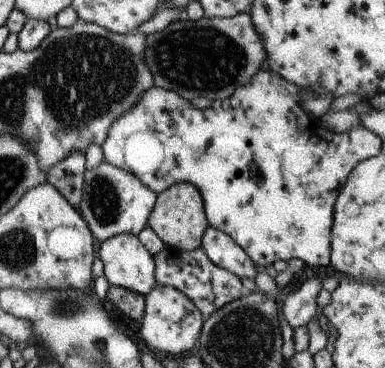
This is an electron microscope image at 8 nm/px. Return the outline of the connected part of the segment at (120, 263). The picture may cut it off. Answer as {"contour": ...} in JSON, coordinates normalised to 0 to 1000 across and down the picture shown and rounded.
{"contour":[[[312,633],[260,658],[255,693],[281,777],[317,780],[369,807],[405,774],[397,698],[348,639]]]}

